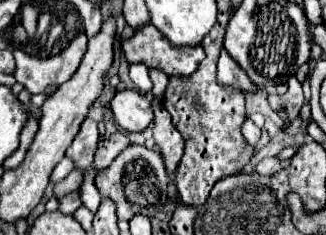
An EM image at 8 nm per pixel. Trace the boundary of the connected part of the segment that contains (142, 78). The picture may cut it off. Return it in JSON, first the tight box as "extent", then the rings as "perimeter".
{"extent":[129,64,153,93],"perimeter":[[[132,64],[129,68],[129,76],[139,91],[143,93],[152,91],[153,83],[149,78],[149,68],[144,64]]]}

